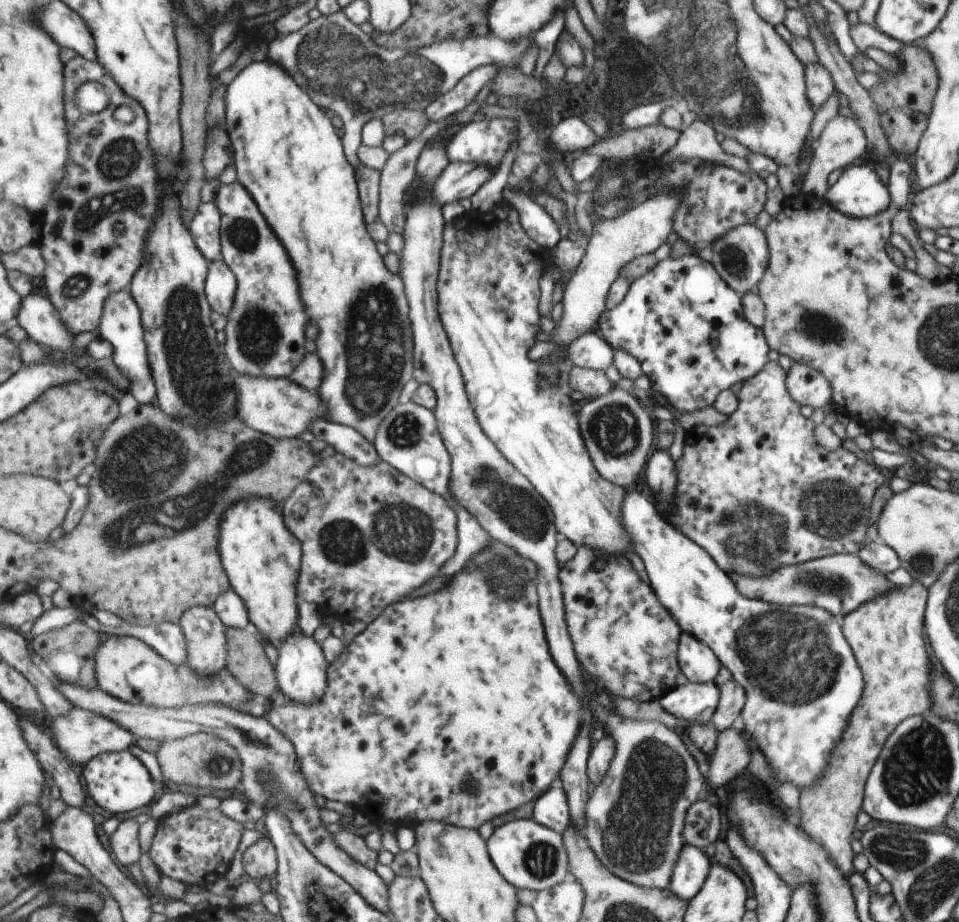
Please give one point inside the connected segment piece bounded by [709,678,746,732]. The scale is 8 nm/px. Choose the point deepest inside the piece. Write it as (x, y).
(731, 697)

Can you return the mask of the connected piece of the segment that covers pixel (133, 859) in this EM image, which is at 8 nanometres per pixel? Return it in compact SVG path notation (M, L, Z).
M132 818L121 821L117 830L111 835L112 851L127 869L137 864L141 858L142 846L139 834L139 822Z

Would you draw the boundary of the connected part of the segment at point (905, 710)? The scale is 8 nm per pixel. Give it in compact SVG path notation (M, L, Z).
M914 580L909 586L891 588L887 594L865 602L841 620L841 632L863 672L863 692L853 708L845 732L833 746L827 768L816 784L801 788L798 795L799 827L829 852L829 858L845 878L851 872L853 852L849 846L855 816L861 808L863 784L885 738L901 720L931 711L929 656L921 628L924 626L925 586Z

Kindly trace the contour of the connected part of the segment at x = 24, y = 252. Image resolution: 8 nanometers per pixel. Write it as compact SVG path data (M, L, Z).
M39 243L29 244L17 252L2 254L1 260L8 271L25 272L33 278L43 277L47 268Z

